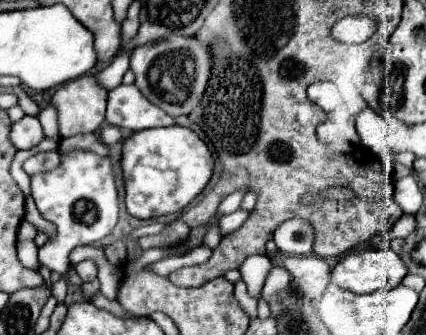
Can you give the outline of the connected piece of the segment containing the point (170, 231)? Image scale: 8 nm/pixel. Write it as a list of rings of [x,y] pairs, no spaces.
[[[176,219],[174,223],[166,225],[158,235],[146,235],[146,237],[140,237],[138,239],[138,246],[144,251],[150,249],[150,247],[162,247],[162,245],[180,245],[186,241],[190,233],[190,227],[182,221],[182,219]]]

